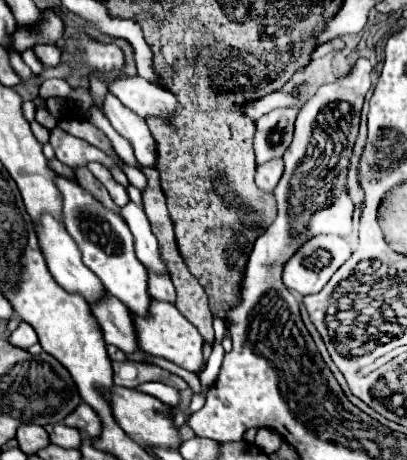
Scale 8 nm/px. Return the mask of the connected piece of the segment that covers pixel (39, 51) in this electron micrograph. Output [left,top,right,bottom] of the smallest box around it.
[30,44,62,68]

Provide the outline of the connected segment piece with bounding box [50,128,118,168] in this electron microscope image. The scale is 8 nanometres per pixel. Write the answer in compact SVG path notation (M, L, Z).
M54 128L50 134L50 144L56 152L56 158L60 162L64 162L70 168L76 166L86 166L88 162L100 162L104 166L118 166L108 154L104 154L102 150L98 150L96 146L90 146L86 140L74 138L66 132L62 132L60 128Z

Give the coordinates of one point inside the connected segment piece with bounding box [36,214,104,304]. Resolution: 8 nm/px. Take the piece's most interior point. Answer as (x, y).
(62, 257)

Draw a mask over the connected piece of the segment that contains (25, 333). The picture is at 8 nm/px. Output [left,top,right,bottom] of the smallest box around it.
[8,322,38,346]

